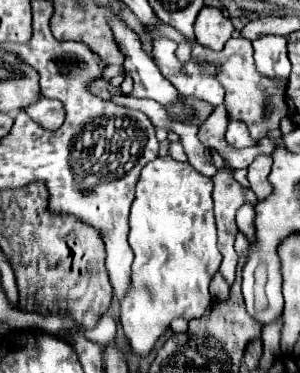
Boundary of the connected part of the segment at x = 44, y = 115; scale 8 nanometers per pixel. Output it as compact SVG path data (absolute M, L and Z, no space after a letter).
M40 98L36 104L26 108L28 116L42 124L48 130L56 130L64 122L64 106L60 100L50 100L50 98Z

